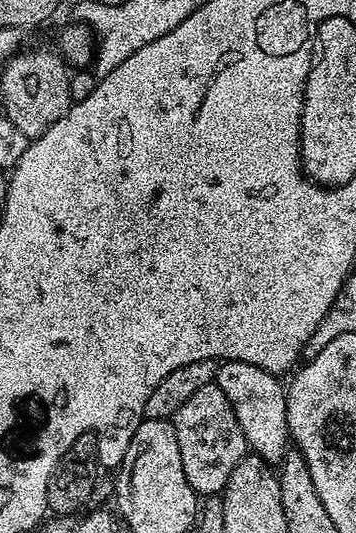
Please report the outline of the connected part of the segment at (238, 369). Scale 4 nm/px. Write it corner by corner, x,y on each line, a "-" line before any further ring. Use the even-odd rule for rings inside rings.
223,362
216,369
214,385
227,394
229,404
241,424
241,432
245,432
248,447
266,462
282,463
289,449
287,392
284,383
276,375
257,368
257,364

